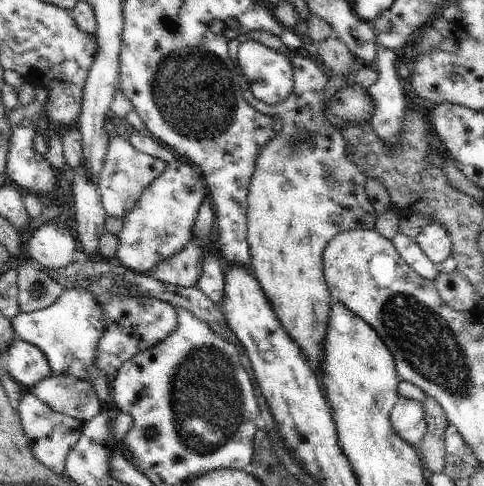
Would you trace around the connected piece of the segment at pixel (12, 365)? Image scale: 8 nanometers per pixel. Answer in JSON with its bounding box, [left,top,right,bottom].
[4,338,52,387]

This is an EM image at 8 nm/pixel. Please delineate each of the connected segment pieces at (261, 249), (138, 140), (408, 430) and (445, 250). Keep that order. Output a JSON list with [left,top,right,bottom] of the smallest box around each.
[[240,52,378,376],[115,129,209,274],[390,396,427,448],[413,221,452,266]]

